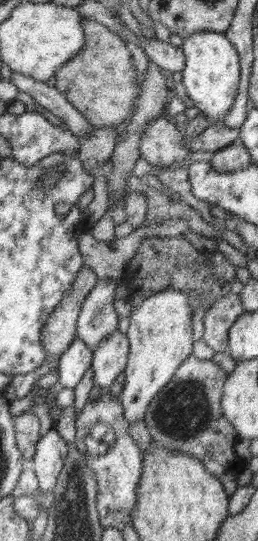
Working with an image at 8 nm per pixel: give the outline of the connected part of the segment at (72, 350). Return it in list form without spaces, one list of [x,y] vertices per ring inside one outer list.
[[[75,338],[57,360],[58,386],[74,389],[82,380],[86,370],[91,368],[93,351],[82,340]]]

